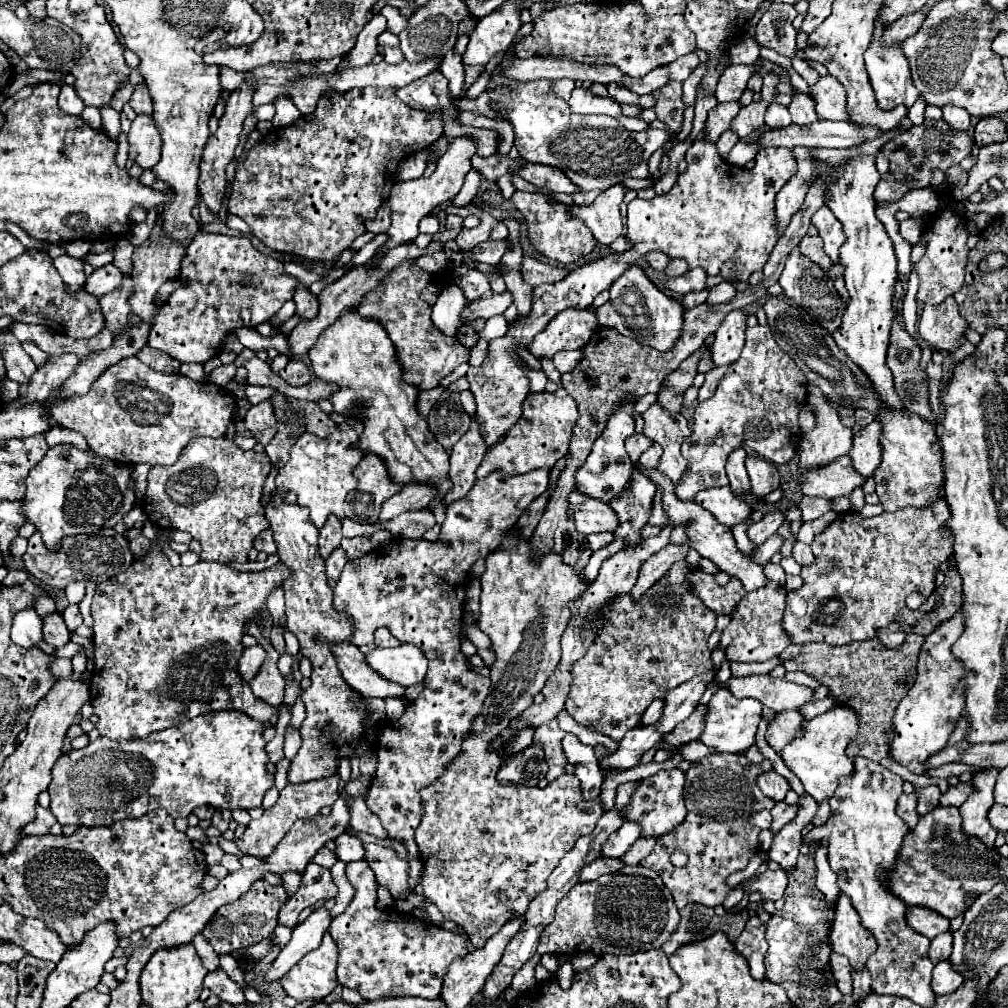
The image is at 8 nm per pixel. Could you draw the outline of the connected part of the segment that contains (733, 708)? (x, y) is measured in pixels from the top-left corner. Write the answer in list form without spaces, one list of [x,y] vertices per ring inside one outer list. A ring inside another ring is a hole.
[[[718,690],[712,700],[708,702],[708,712],[704,718],[704,730],[700,734],[700,742],[706,744],[714,752],[730,752],[730,754],[744,754],[752,744],[762,718],[762,704],[758,700],[738,700],[730,696],[726,690]]]

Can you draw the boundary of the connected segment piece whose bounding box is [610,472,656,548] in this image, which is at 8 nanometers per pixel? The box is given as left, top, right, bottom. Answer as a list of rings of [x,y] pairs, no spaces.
[[[634,472],[634,488],[630,490],[630,496],[622,496],[622,500],[610,504],[620,522],[614,530],[614,538],[624,540],[624,548],[634,548],[642,542],[642,528],[648,524],[652,514],[654,494],[654,484],[650,484],[646,476]]]

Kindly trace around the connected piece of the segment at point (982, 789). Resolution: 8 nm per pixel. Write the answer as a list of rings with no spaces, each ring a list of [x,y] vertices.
[[[994,768],[974,774],[972,784],[976,786],[976,792],[960,806],[962,832],[966,836],[978,838],[986,848],[992,848],[994,838],[996,838],[994,828],[990,828],[990,822],[986,820],[986,812],[994,804],[992,792],[994,792],[994,784],[996,784],[996,774],[998,772],[994,772]]]

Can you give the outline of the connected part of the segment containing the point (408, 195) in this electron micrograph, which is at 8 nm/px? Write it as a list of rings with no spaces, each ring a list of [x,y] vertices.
[[[458,138],[458,140],[452,140],[452,144],[448,146],[446,154],[438,160],[438,166],[436,166],[436,172],[430,176],[430,178],[418,178],[418,180],[410,180],[410,182],[396,182],[392,192],[390,192],[390,218],[392,218],[392,224],[388,228],[388,242],[384,242],[378,252],[374,254],[374,258],[368,262],[368,268],[374,268],[378,266],[378,262],[384,258],[384,254],[396,246],[402,246],[402,244],[408,244],[408,242],[414,242],[416,236],[420,234],[418,232],[418,222],[420,218],[424,216],[430,216],[434,212],[436,206],[440,206],[442,202],[448,202],[452,200],[462,184],[464,184],[464,176],[470,172],[470,156],[474,154],[474,140],[468,140],[468,138]]]

